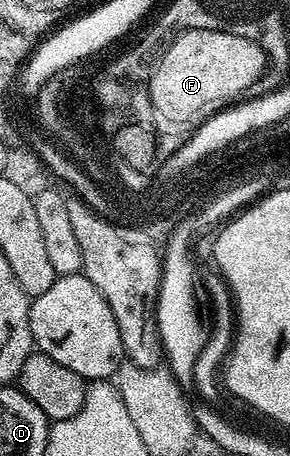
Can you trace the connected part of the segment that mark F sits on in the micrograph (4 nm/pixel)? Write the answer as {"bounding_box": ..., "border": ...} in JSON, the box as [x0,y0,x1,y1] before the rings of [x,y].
{"bounding_box":[147,30,266,129],"border":[[[189,30],[186,33],[181,33],[173,38],[169,48],[152,70],[154,73],[147,81],[152,116],[188,124],[195,129],[192,124],[194,120],[199,119],[201,122],[205,122],[226,103],[240,98],[244,89],[264,76],[266,70],[266,55],[261,47],[251,39],[243,39],[239,35],[218,33],[211,30]]]}

